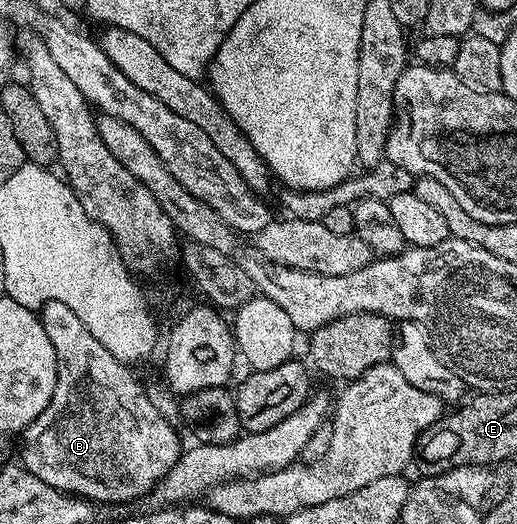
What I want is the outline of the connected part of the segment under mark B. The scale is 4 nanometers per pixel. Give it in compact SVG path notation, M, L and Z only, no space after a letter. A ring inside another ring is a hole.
M49 300L42 305L42 308L41 319L45 326L45 334L49 334L49 342L53 342L53 350L57 350L57 386L53 390L53 398L49 398L49 406L45 406L45 410L41 410L41 414L37 414L35 421L21 434L23 449L20 450L18 459L21 461L22 467L29 470L29 474L41 478L41 482L49 482L49 486L62 492L73 492L77 496L83 496L86 500L94 500L103 506L125 500L136 499L135 501L138 501L154 488L157 481L165 478L165 474L178 462L181 455L177 434L179 432L161 414L157 414L152 403L146 398L144 385L131 373L134 371L122 360L113 358L113 354L109 354L109 350L105 350L105 346L101 346L101 342L97 342L97 338L93 338L93 334L89 334L89 330L85 330L85 326L81 326L81 318L77 318L77 314L73 314L73 310L69 310L69 306L65 306L65 302Z

